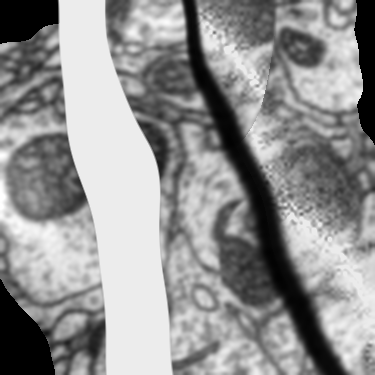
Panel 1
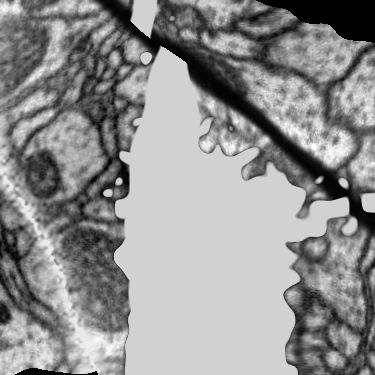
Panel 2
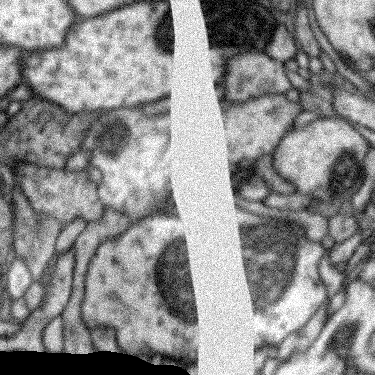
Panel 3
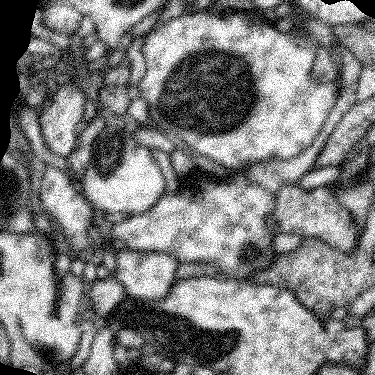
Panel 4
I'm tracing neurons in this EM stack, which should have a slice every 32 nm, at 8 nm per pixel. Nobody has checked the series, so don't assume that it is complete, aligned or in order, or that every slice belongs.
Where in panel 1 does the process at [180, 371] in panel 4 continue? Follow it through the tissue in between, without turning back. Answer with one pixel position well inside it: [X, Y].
[374, 216]

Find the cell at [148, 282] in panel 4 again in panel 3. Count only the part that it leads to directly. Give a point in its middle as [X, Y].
[252, 76]

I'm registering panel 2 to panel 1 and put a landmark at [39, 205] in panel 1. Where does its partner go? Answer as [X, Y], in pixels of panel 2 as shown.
[121, 310]

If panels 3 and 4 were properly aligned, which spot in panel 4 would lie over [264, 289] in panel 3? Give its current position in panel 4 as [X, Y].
[203, 66]

